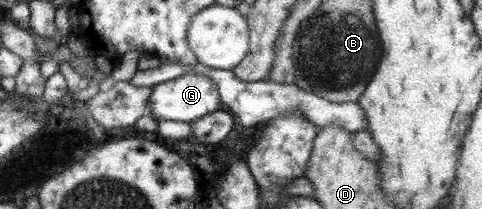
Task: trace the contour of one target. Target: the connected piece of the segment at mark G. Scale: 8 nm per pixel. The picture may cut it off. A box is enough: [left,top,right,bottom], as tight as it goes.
[146,72,219,122]

